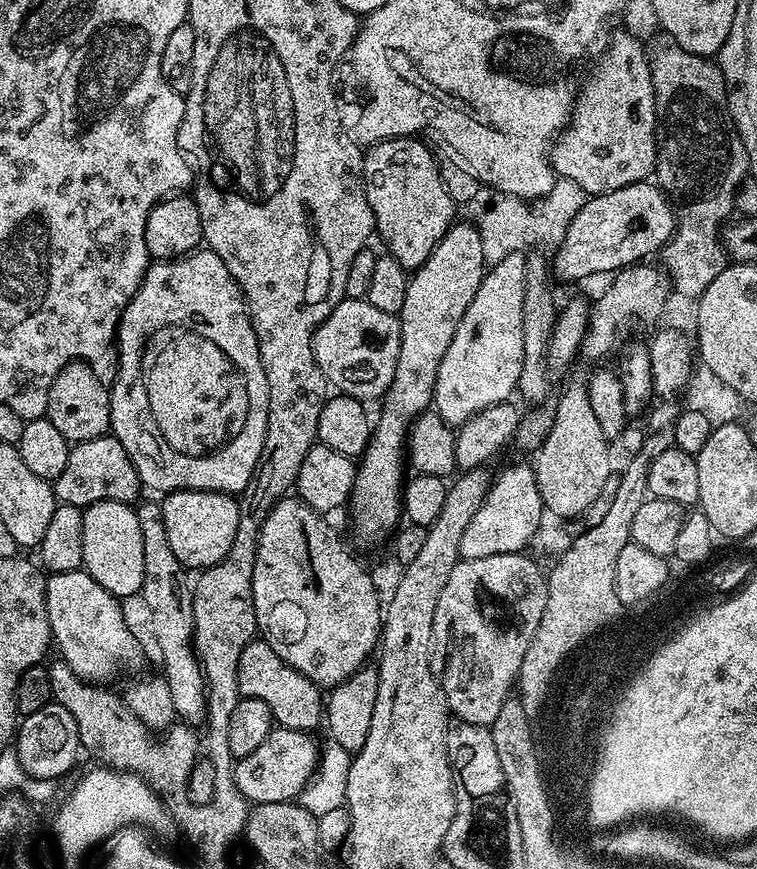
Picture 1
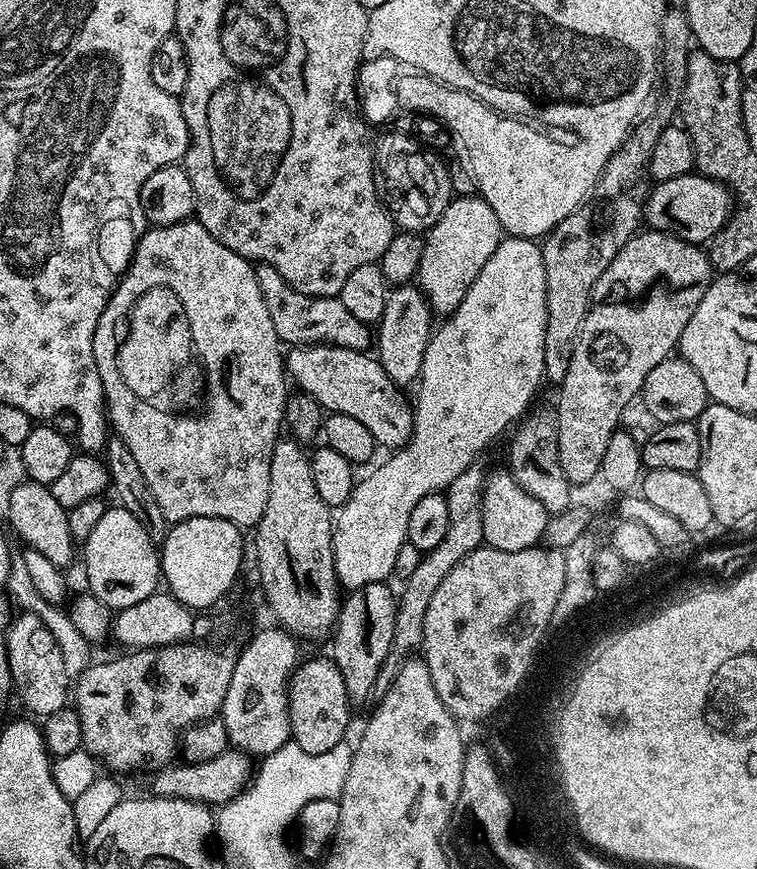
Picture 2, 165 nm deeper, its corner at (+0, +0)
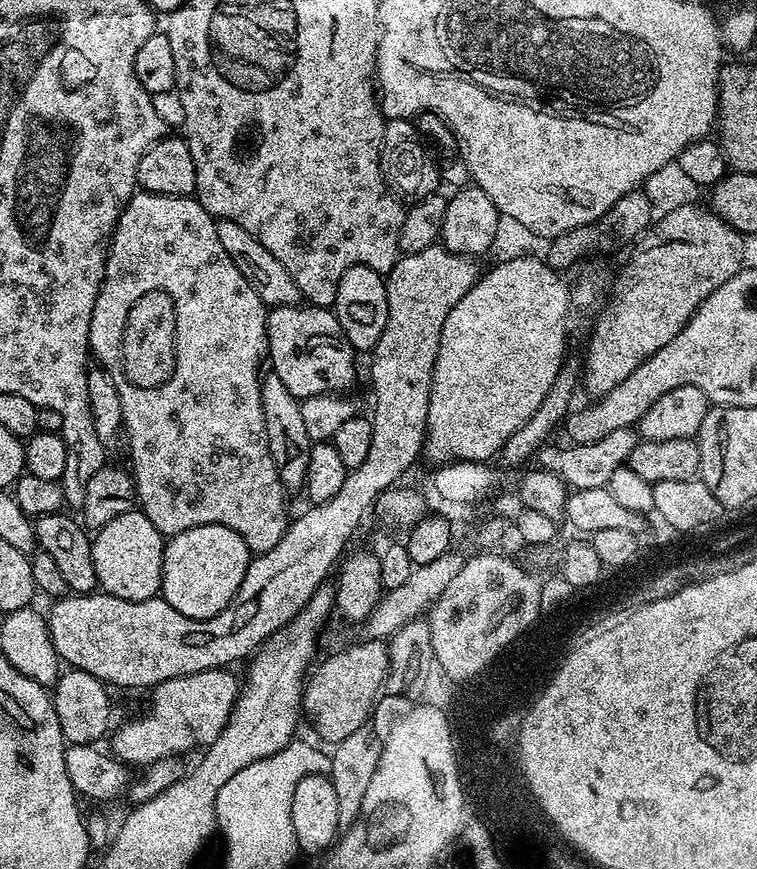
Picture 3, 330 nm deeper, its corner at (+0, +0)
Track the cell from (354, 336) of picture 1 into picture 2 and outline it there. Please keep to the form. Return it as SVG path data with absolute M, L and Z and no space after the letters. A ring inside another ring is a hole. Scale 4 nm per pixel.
M256 264L258 286L264 295L266 310L270 310L270 322L285 345L333 344L343 348L367 349L373 343L374 332L367 323L354 318L343 302L334 296L307 296L290 287L269 264Z

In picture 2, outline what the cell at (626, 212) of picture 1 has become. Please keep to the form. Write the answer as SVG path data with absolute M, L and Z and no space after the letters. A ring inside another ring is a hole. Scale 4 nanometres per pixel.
M687 174L657 183L648 193L643 219L654 232L668 232L691 244L707 245L724 229L734 211L734 196L727 184L709 176Z

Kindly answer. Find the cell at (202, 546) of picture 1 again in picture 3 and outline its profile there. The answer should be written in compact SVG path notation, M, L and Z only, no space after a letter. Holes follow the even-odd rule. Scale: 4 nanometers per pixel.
M207 524L206 526L198 526L190 530L182 530L176 536L167 537L164 545L164 578L162 581L162 599L170 602L170 606L174 606L174 610L178 610L178 614L186 614L186 618L194 618L195 620L209 620L211 616L218 615L222 610L226 610L236 596L238 586L242 586L242 578L248 569L248 561L250 553L246 542L234 530L230 530L226 526L218 526L217 524Z

